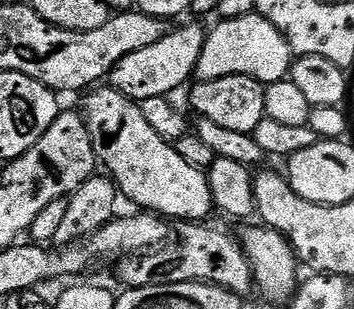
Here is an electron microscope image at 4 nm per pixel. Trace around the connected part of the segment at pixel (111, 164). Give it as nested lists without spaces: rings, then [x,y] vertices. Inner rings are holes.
[[[102,86],[91,91],[86,98],[84,119],[90,141],[94,147],[97,163],[101,167],[103,164],[107,168],[103,169],[108,173],[110,179],[114,181],[119,193],[125,199],[127,196],[132,203],[139,204],[137,206],[139,209],[151,214],[157,214],[159,217],[171,218],[170,216],[175,216],[178,222],[198,222],[201,221],[201,216],[206,216],[209,212],[212,212],[210,183],[204,175],[203,169],[188,163],[178,153],[177,147],[173,143],[159,138],[148,126],[141,107],[135,101],[126,99],[125,96],[115,92],[109,86]]]

